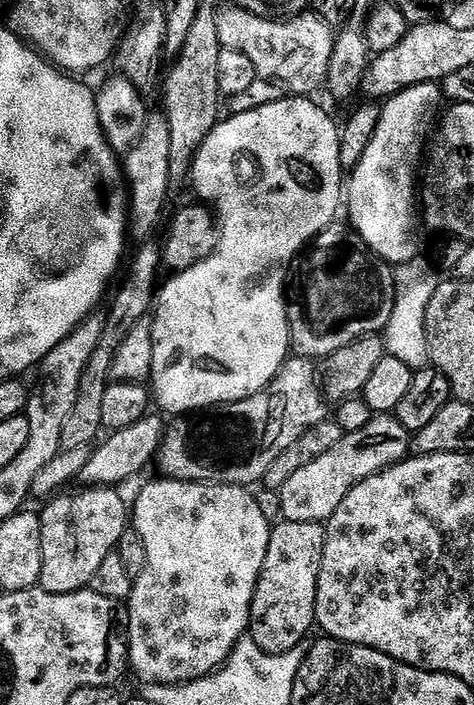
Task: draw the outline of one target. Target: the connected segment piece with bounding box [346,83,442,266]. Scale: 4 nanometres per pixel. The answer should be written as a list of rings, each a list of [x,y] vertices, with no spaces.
[[[439,83],[419,84],[387,97],[380,110],[378,130],[374,130],[370,146],[366,146],[362,158],[351,169],[346,184],[346,212],[348,208],[352,215],[351,227],[377,256],[393,266],[409,264],[418,256],[416,236],[412,233],[416,228],[416,167],[420,164],[420,155],[423,152],[425,155],[428,131],[431,128],[433,131],[440,100]]]

